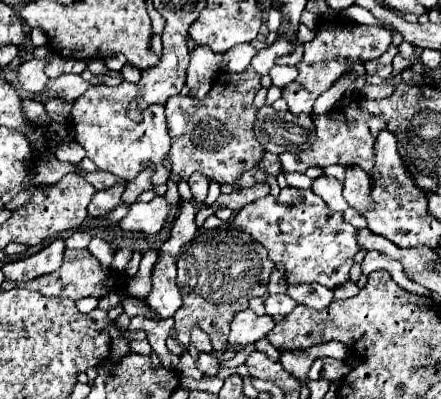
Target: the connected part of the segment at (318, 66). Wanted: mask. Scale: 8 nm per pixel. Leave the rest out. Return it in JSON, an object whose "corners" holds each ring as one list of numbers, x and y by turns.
{"corners":[[336,16,332,20,320,18,314,32,316,32,314,40,304,44,304,56,296,64,298,78,290,82,288,86,284,86,282,90,282,98,288,102,288,108,292,114,302,114,302,112,310,114,316,98,322,92,326,92,342,74,348,74,348,68,352,68,356,60,362,60,362,62,374,60,382,56,392,42,392,30,386,30,380,26,358,24,342,16]]}

